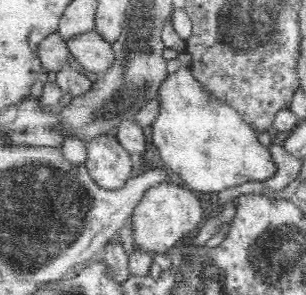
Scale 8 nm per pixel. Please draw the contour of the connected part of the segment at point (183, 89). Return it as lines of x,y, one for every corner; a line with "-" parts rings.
180,66
176,73
170,75
170,80
162,83
159,94
162,96
162,110
152,124
152,141
158,148
165,166
178,174
183,186
192,191
212,194
222,192
226,188
242,186
246,182
266,184
267,180
277,173
276,161
269,148
260,144
258,132
244,122
232,108
209,98
195,83
189,68

